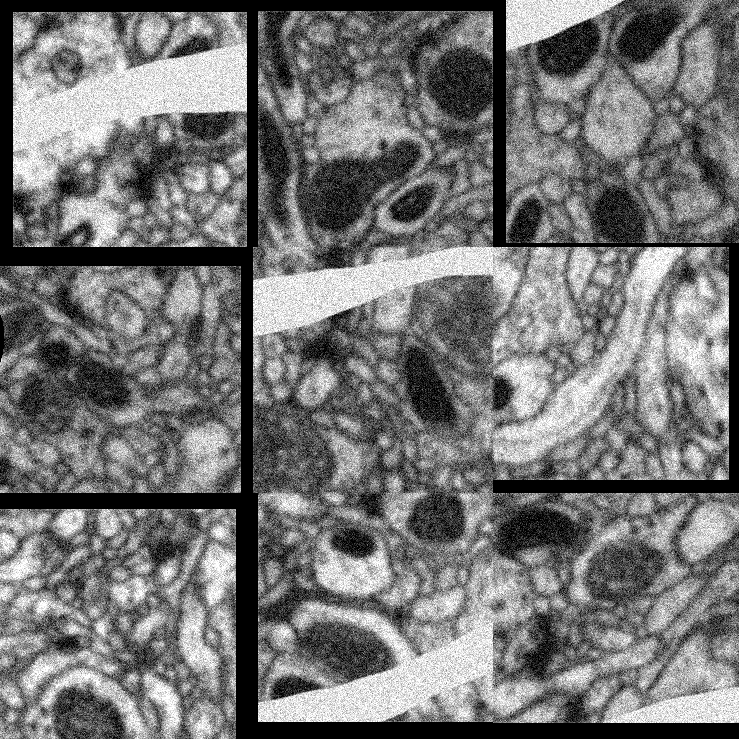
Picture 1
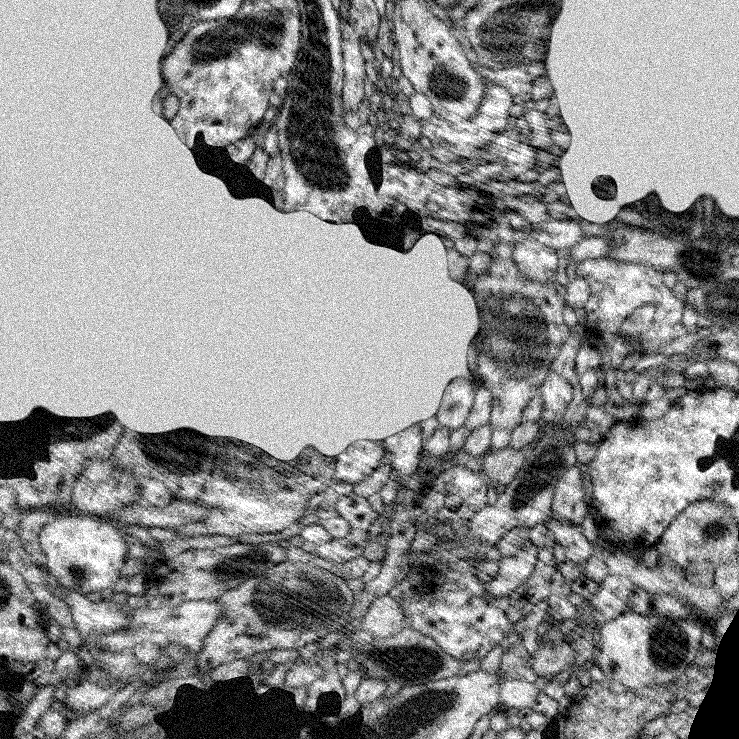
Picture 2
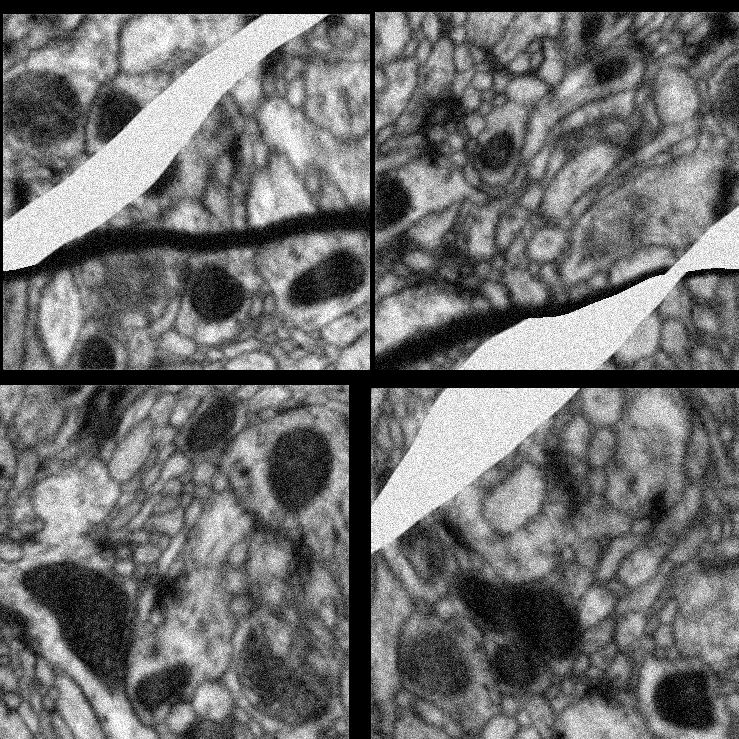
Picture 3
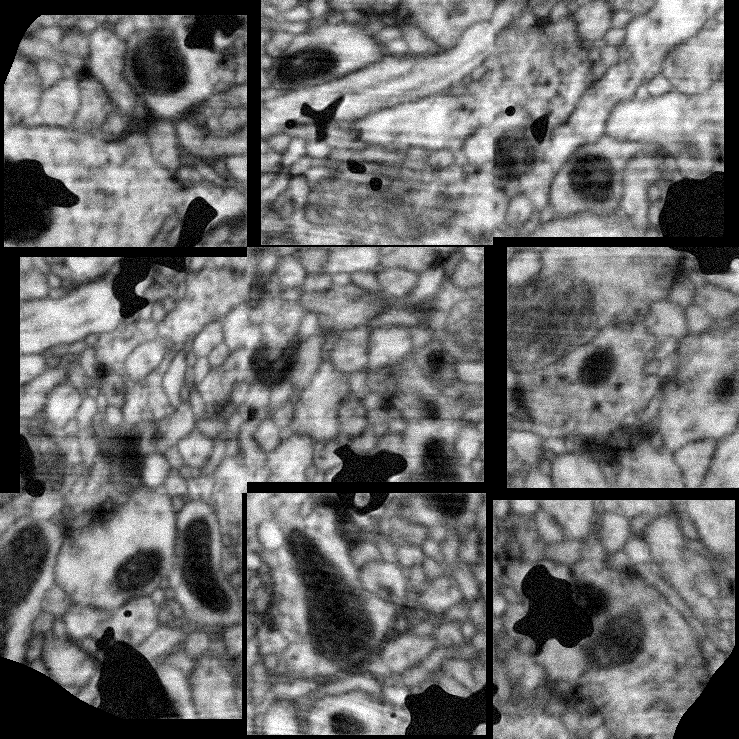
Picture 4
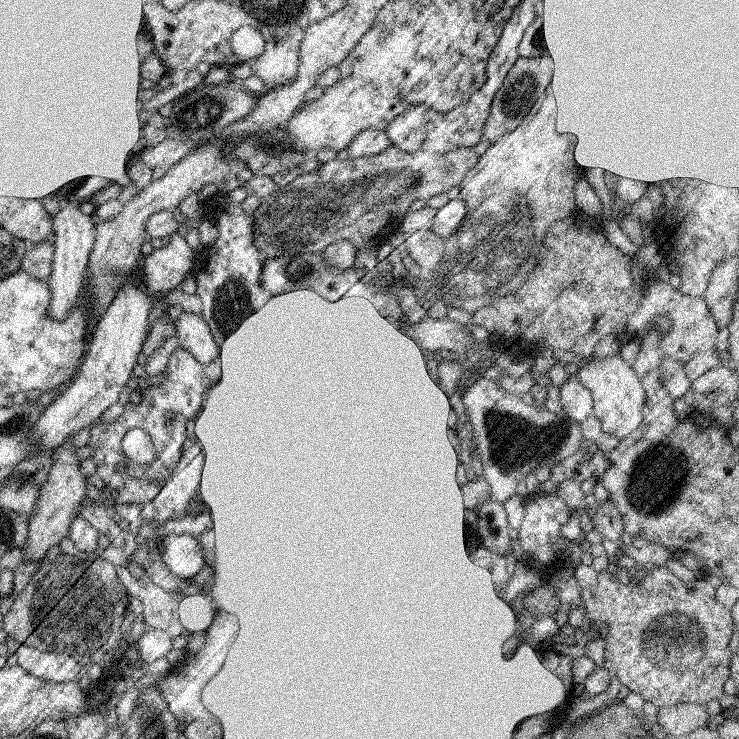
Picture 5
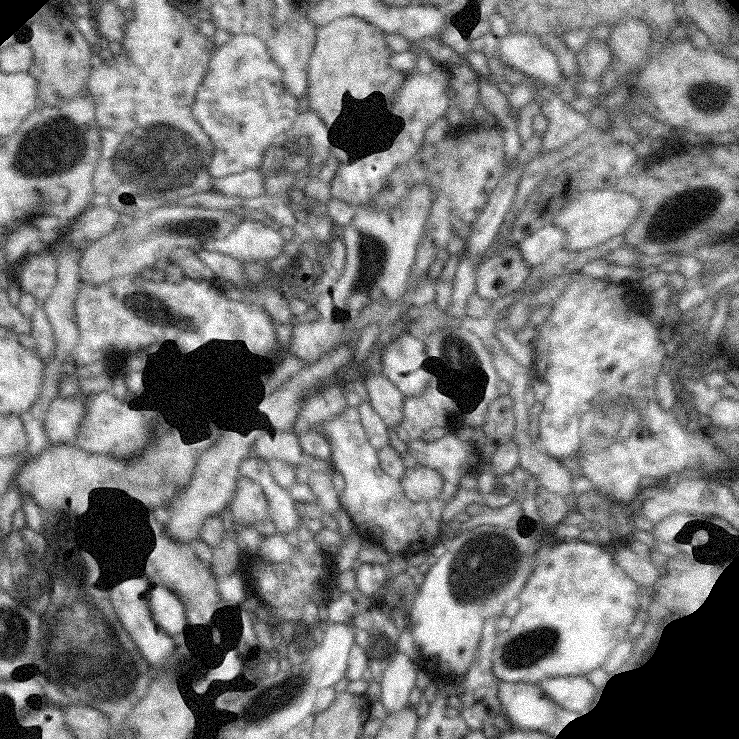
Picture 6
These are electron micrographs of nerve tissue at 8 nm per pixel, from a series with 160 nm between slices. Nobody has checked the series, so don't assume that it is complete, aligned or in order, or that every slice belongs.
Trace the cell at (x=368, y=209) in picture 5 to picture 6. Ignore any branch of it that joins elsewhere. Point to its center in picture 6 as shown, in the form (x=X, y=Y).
(x=300, y=150)

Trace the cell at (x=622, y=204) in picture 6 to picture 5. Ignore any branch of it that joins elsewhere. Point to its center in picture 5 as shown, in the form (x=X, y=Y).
(x=618, y=398)

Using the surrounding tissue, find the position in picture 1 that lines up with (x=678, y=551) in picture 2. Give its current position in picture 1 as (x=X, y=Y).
(x=502, y=470)

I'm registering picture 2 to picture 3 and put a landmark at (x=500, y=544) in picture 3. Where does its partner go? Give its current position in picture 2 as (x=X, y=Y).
(x=645, y=306)

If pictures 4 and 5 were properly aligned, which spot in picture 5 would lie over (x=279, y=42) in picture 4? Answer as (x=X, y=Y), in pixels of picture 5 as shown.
(x=144, y=117)

